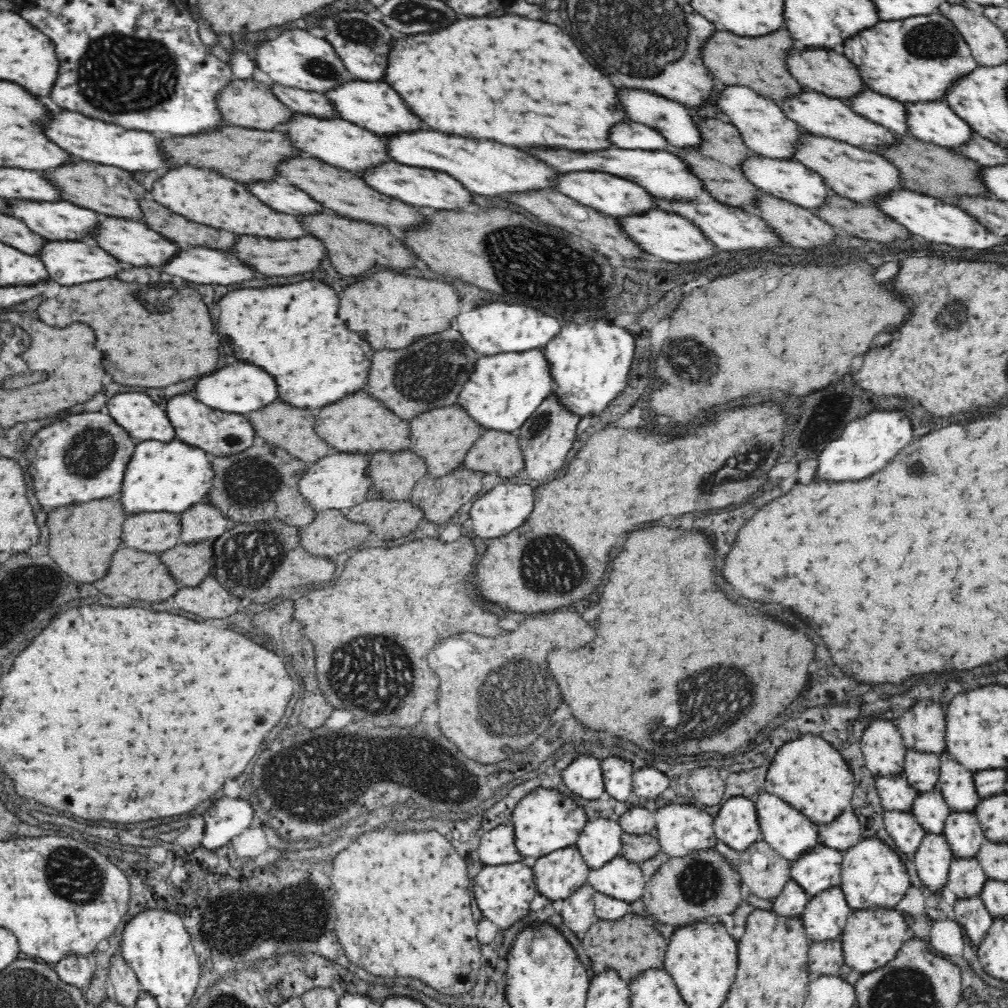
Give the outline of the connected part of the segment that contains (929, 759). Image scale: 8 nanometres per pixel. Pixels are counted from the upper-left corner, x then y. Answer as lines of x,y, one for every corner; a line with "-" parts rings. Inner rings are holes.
908,750
903,776
918,795
926,795
937,788
940,774
940,756

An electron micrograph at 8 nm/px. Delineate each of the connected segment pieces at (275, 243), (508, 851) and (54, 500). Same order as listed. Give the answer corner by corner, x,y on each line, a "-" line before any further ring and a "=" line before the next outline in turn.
306,234
298,240
272,240
264,236
240,236
238,240
238,254
246,264
254,264
262,274
272,276
296,276
304,272
312,272
320,266
320,262
326,258
326,246
320,238
314,238
312,234
=
512,824
500,825
479,841
478,856
486,867
500,867
502,864
514,864
521,858
514,844
514,829
=
100,412
70,414
60,422
36,432
26,448
28,474
34,486
34,496
40,506
58,508
64,504
88,503
110,498
120,492
124,468
134,452
134,442
110,416

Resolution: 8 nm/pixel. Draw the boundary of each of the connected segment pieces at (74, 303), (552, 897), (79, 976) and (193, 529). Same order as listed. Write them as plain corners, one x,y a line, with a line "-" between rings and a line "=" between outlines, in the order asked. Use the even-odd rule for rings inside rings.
98,280
94,282
94,286
92,282
86,286
78,284
72,288
62,286
58,296
44,300
36,308
36,312
42,322
58,328
72,322
90,322
88,326
96,334
96,348
102,352
102,364
118,384
164,388
168,384
186,380
188,364
192,364
194,358
200,356
198,350
208,348
210,340
218,338
212,334
210,314
202,304
200,294
192,288
176,288
175,291
168,286
164,289
144,286
145,301
142,302
140,298
136,298
136,292
140,294
140,284
134,286
120,280
-
164,301
168,308
162,309
164,312
154,312
154,307
150,307
150,305
154,306
154,303
158,305
159,302
163,302
160,304
162,306
159,306
163,308
-
134,330
136,334
132,334
-
190,336
192,336
192,344
190,344
=
575,846
562,848
538,858
532,868
538,893
547,898
549,902
570,899
570,896
573,896
581,886
587,884
590,869
=
66,956
52,964
52,968
62,982
76,988
86,988
93,980
94,964
91,958
=
192,506
180,514
180,540
186,544
198,544
200,540
218,538
220,534
228,532
234,524
220,516
218,510
212,506

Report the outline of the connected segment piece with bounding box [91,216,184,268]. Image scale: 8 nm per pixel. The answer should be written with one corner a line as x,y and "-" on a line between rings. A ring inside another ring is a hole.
106,217
100,226
98,232
94,232
98,238
93,238
92,243
102,245
110,254
114,254
122,262
132,262
136,266
166,266
170,263
184,248
183,245
168,238
149,226
142,220
120,219
118,217

